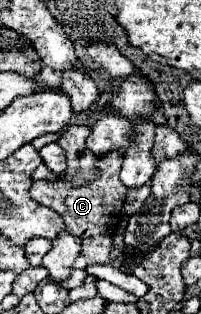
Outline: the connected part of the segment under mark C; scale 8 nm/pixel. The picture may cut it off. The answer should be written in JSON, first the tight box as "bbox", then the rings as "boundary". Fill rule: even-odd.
{"bbox":[31,150,127,268],"boundary":[[[113,150],[97,158],[95,168],[101,172],[101,176],[95,182],[87,182],[83,186],[75,186],[67,176],[59,176],[55,182],[51,180],[37,180],[31,188],[31,198],[47,208],[53,208],[67,226],[67,232],[77,236],[81,240],[81,254],[75,260],[73,268],[87,268],[89,264],[105,264],[109,260],[113,232],[121,222],[123,205],[127,188],[119,180],[121,172],[121,152]]]}

